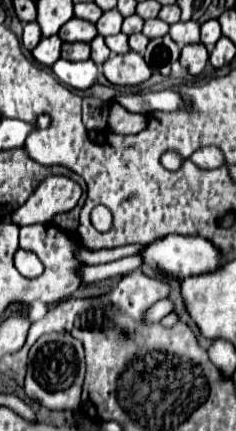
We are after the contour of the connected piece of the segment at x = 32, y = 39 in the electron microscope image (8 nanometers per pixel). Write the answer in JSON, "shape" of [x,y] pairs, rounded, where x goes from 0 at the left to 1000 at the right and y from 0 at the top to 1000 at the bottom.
{"shape":[[[110,53],[102,58],[102,81],[93,81],[93,100],[119,118],[136,118],[178,90],[178,72],[169,72],[169,58],[161,53]]]}

